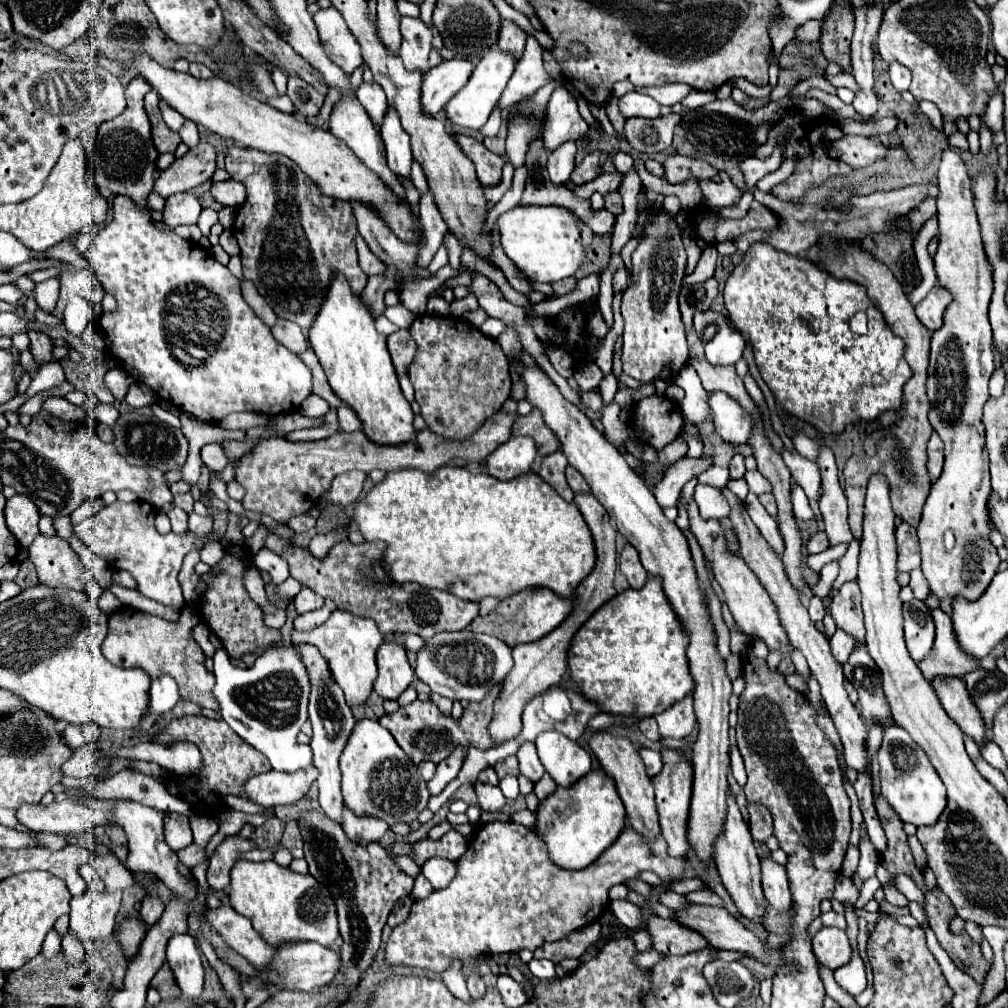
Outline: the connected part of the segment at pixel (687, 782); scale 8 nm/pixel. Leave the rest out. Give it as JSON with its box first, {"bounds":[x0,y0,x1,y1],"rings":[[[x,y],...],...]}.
{"bounds":[651,750,693,858],"rings":[[[661,750],[663,754],[663,770],[657,774],[651,782],[655,788],[655,802],[657,802],[657,814],[659,814],[659,824],[663,838],[667,840],[669,854],[675,858],[681,858],[687,854],[689,844],[687,844],[687,820],[689,820],[689,804],[691,804],[691,780],[693,772],[687,760],[675,752],[675,750]]]}

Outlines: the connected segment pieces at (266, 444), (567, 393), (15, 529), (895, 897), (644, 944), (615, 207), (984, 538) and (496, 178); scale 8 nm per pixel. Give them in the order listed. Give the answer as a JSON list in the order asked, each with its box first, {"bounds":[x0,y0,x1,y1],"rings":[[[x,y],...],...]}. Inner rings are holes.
[{"bounds":[237,410,519,522],"rings":[[[499,410],[467,442],[445,440],[429,430],[421,430],[413,440],[393,446],[381,446],[377,442],[371,442],[363,432],[349,434],[343,430],[317,442],[289,442],[285,438],[261,440],[253,448],[253,452],[241,460],[241,466],[237,470],[237,482],[245,488],[243,506],[245,510],[263,512],[279,522],[287,522],[289,518],[305,514],[313,504],[317,504],[317,498],[331,486],[333,476],[347,470],[361,470],[369,474],[375,468],[385,472],[417,468],[425,472],[435,472],[439,466],[445,466],[455,456],[479,462],[487,458],[499,444],[511,438],[511,428],[517,416],[519,414]]]},{"bounds":[549,372,579,406],"rings":[[[553,372],[549,378],[559,386],[561,394],[563,394],[567,400],[571,400],[573,404],[577,404],[577,406],[579,406],[579,394],[575,394],[575,392],[569,388],[569,384],[567,384],[567,380],[565,380],[565,378],[561,378],[557,372]]]},{"bounds":[5,494,39,548],"rings":[[[15,494],[13,498],[7,500],[5,518],[9,532],[23,548],[27,548],[33,542],[33,538],[39,534],[37,506],[33,506],[33,502],[29,502],[29,498],[25,498],[23,494]]]},{"bounds":[885,886,909,908],"rings":[[[895,886],[885,888],[885,898],[887,898],[889,904],[893,904],[893,906],[897,906],[897,908],[905,908],[905,906],[909,904],[909,900],[907,900]]]},{"bounds":[633,928,651,952],"rings":[[[645,928],[637,930],[637,932],[633,934],[633,940],[635,940],[635,946],[637,946],[639,952],[645,952],[645,950],[651,948],[651,934],[649,934]]]},{"bounds":[604,191,623,215],"rings":[[[618,191],[610,192],[604,196],[605,209],[619,215],[623,211],[622,197]]]},{"bounds":[917,148,1001,616],"rings":[[[951,148],[943,152],[937,188],[939,248],[933,260],[939,284],[953,294],[953,302],[945,310],[941,330],[931,336],[927,396],[931,402],[929,422],[945,444],[945,468],[939,480],[931,486],[917,526],[917,536],[921,540],[921,570],[929,582],[929,590],[939,598],[941,610],[951,616],[955,598],[961,596],[969,602],[981,598],[1001,562],[997,548],[989,540],[993,522],[989,518],[987,502],[993,490],[985,450],[985,430],[981,424],[983,404],[989,398],[987,384],[995,370],[991,350],[993,336],[987,318],[993,294],[993,274],[989,270],[973,208],[971,178],[961,156]],[[947,532],[955,536],[953,548],[945,546]]]},{"bounds":[455,136,505,186],"rings":[[[455,136],[455,138],[459,142],[459,146],[463,148],[463,152],[469,156],[469,160],[475,164],[481,186],[499,186],[505,158],[489,152],[483,142],[479,142],[471,136]]]}]

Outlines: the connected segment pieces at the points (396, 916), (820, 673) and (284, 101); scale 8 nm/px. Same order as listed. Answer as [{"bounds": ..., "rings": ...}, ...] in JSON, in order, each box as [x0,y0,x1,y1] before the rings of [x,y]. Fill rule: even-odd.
[{"bounds":[387,896,413,928],"rings":[[[403,896],[403,898],[399,898],[397,904],[395,904],[395,908],[393,908],[391,914],[389,914],[389,922],[387,922],[387,924],[393,928],[393,926],[405,922],[405,918],[409,916],[409,906],[411,906],[411,904],[413,904],[413,896]]]},{"bounds":[721,488,869,772],"rings":[[[721,488],[723,496],[727,498],[729,506],[731,506],[731,514],[729,514],[729,520],[733,524],[733,530],[735,530],[735,536],[739,540],[739,556],[743,558],[743,562],[753,570],[753,574],[757,576],[757,580],[761,582],[761,586],[769,592],[769,596],[773,598],[773,602],[777,604],[777,610],[779,610],[779,618],[781,618],[781,624],[785,626],[787,630],[787,636],[789,636],[789,642],[795,650],[799,650],[805,658],[807,658],[807,664],[811,668],[811,674],[817,678],[819,686],[821,686],[821,696],[823,696],[823,702],[841,734],[841,742],[843,742],[843,748],[845,748],[845,762],[849,768],[855,768],[857,772],[859,770],[865,770],[869,764],[867,764],[867,758],[865,758],[865,736],[867,736],[867,726],[865,726],[865,720],[859,716],[859,712],[855,710],[855,706],[851,704],[847,692],[845,692],[845,686],[843,686],[843,668],[841,664],[833,658],[831,654],[831,646],[827,642],[827,638],[815,628],[815,624],[811,624],[811,618],[807,614],[807,608],[803,604],[803,600],[799,598],[797,590],[789,584],[787,576],[785,576],[785,570],[783,570],[783,564],[781,560],[777,558],[777,554],[773,552],[773,548],[767,544],[767,540],[761,536],[761,532],[757,530],[757,526],[753,524],[753,520],[749,518],[747,510],[745,510],[745,504],[729,490],[729,488]]]},{"bounds":[267,96,303,118],"rings":[[[281,96],[279,100],[277,98],[273,98],[273,100],[269,100],[267,102],[269,106],[273,106],[273,108],[277,108],[277,110],[281,110],[281,112],[291,112],[291,114],[295,114],[295,118],[303,118],[301,114],[297,114],[295,110],[293,110],[293,102],[291,102],[291,98],[289,96]]]}]

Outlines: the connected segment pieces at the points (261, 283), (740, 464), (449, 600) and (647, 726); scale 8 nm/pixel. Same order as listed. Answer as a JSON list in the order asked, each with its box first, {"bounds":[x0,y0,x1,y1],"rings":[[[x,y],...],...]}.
[{"bounds":[225,144,367,332],"rings":[[[233,144],[225,158],[225,170],[247,190],[247,200],[237,210],[233,224],[233,234],[241,248],[243,276],[257,286],[259,294],[267,300],[277,316],[299,324],[307,332],[321,308],[333,270],[343,272],[355,292],[361,292],[365,288],[367,276],[357,264],[357,226],[349,202],[335,200],[333,196],[323,196],[319,186],[315,186],[315,182],[305,172],[301,172],[291,158],[285,158],[283,154],[267,154],[255,148]]]},{"bounds":[729,454,746,479],"rings":[[[735,454],[729,465],[731,479],[742,478],[746,472],[744,457],[741,454]]]},{"bounds":[263,534,479,640],"rings":[[[275,534],[265,538],[263,546],[281,554],[289,562],[289,572],[297,582],[301,582],[303,586],[309,586],[323,598],[331,598],[339,610],[347,610],[363,618],[373,618],[383,634],[411,632],[411,634],[419,634],[421,638],[429,640],[437,632],[455,632],[455,630],[467,628],[479,612],[477,602],[459,600],[453,594],[423,588],[419,584],[393,584],[393,586],[385,586],[381,582],[373,586],[365,584],[363,572],[375,580],[371,564],[375,560],[381,560],[383,556],[385,546],[381,542],[365,542],[357,546],[345,540],[339,546],[335,544],[325,560],[313,558],[307,550],[293,546],[291,542],[277,538]]]},{"bounds":[639,716,661,742],"rings":[[[649,716],[649,718],[643,718],[643,720],[639,720],[639,730],[649,738],[649,740],[653,740],[653,742],[657,742],[661,736],[659,736],[659,732],[657,732],[657,722],[655,722],[655,718],[653,716]]]}]

